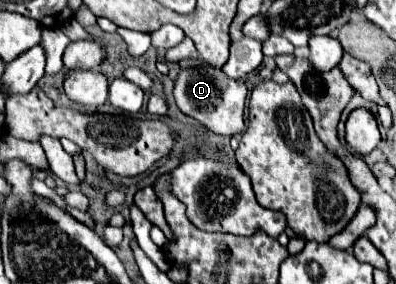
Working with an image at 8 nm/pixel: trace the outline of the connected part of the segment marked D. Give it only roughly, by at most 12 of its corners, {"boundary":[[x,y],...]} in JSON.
{"boundary":[[209,64],[181,68],[183,114],[221,136],[245,132],[247,86]]}

